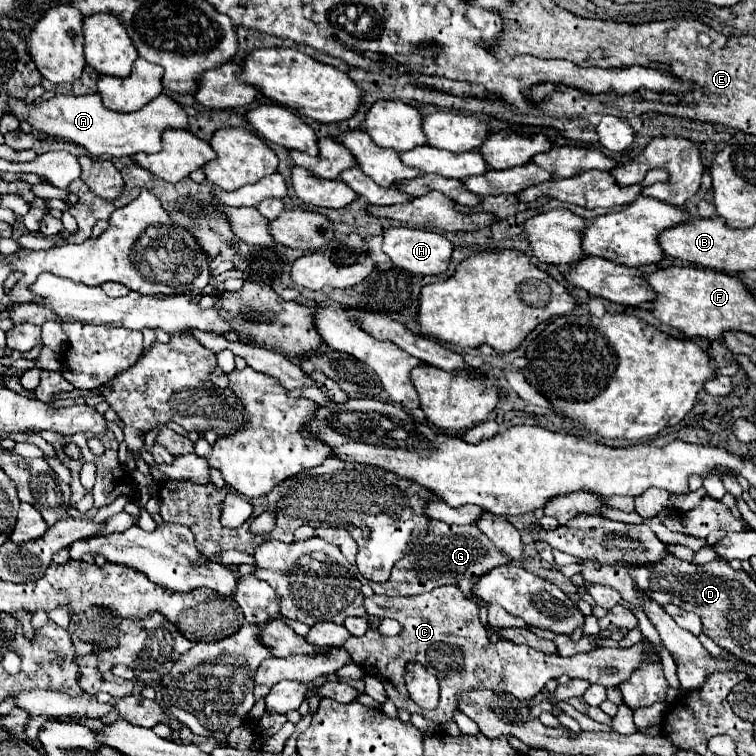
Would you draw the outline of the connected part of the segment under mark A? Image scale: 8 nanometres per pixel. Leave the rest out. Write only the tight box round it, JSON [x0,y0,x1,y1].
[9,93,189,157]

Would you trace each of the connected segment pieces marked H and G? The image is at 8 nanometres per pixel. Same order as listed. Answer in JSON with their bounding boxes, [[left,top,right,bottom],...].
[[383,227,453,275],[357,521,511,595]]

